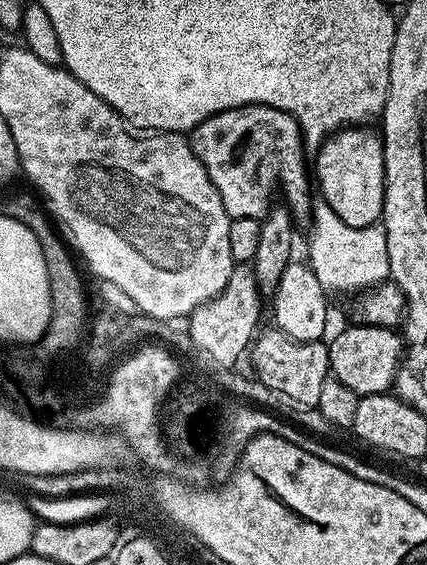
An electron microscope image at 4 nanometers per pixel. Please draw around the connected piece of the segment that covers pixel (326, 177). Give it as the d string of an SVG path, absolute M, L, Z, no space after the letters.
M346 126L334 132L316 149L317 172L315 168L315 186L321 190L320 199L337 217L352 228L371 228L380 221L385 201L385 167L383 166L382 137L369 126Z

